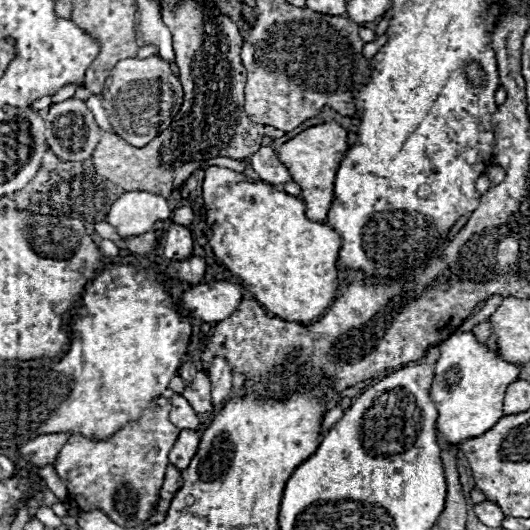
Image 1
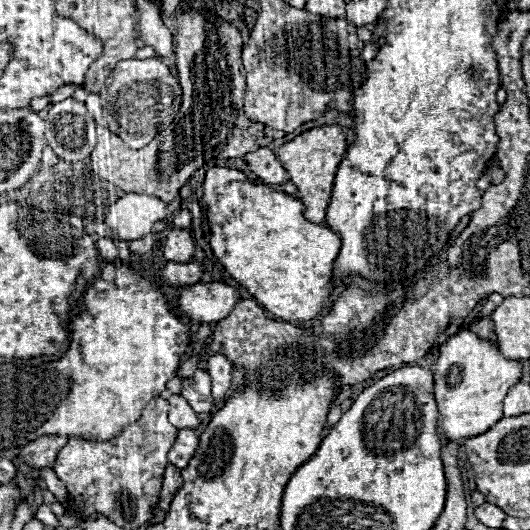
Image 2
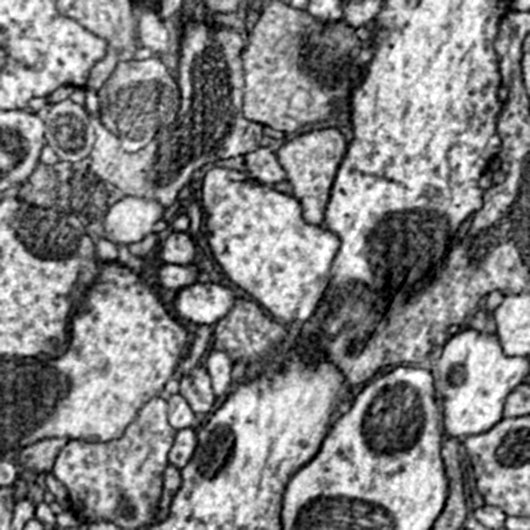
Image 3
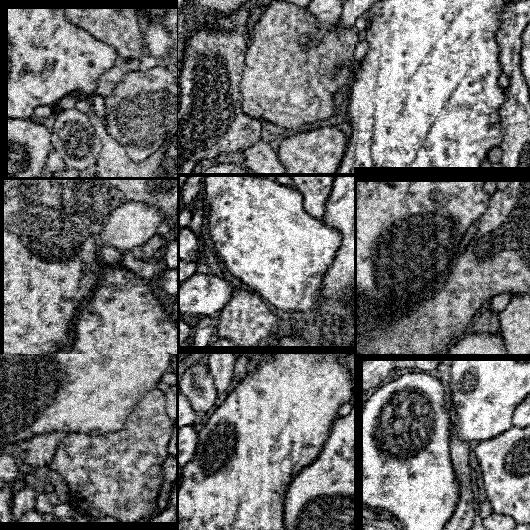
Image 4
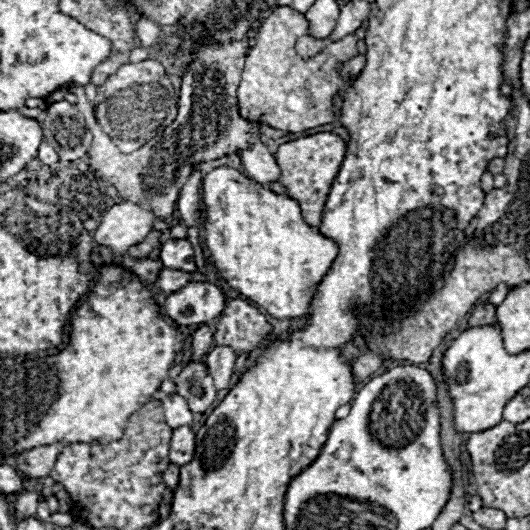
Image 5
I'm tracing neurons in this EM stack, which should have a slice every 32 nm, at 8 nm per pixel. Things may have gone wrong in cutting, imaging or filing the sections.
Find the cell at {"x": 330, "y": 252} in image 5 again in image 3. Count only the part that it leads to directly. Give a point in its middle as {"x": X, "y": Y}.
{"x": 258, "y": 236}

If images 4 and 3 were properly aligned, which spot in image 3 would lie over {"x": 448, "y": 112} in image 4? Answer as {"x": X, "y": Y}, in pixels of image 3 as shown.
{"x": 449, "y": 122}

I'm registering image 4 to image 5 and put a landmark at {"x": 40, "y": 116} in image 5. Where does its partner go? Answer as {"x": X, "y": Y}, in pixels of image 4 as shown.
{"x": 48, "y": 124}

